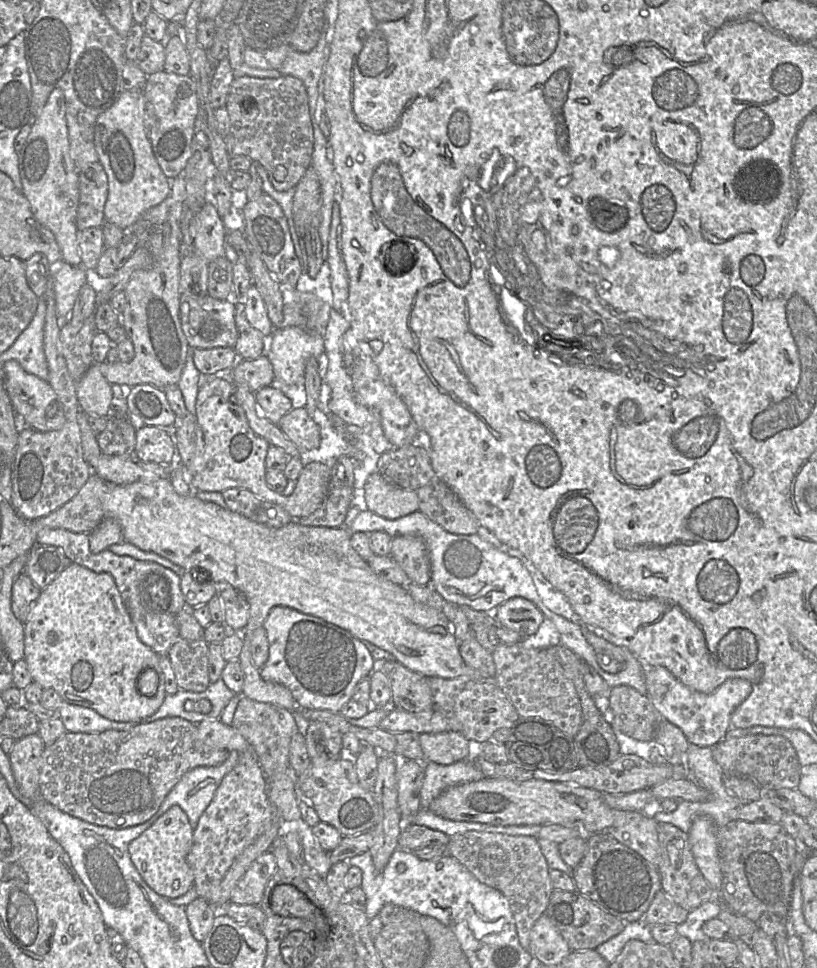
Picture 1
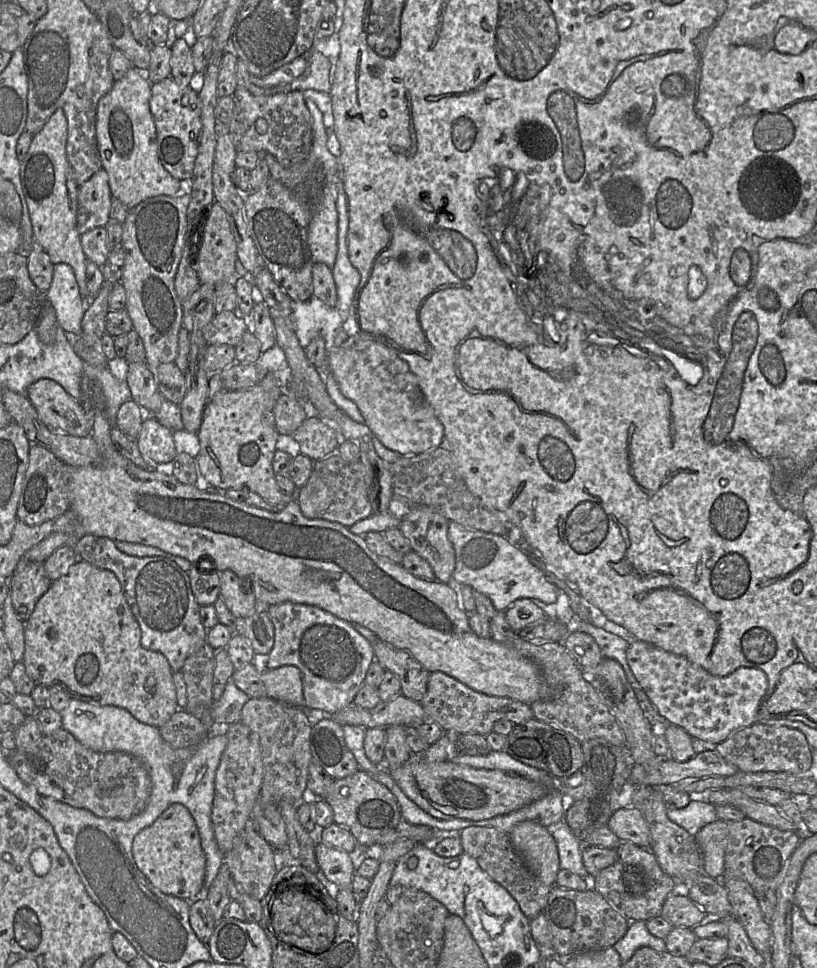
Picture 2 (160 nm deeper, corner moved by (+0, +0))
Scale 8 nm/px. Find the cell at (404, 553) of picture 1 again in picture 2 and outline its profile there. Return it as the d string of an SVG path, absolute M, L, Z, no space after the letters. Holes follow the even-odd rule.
M413 505L402 517L399 529L410 542L411 549L432 567L437 581L449 584L455 568L455 550L448 538L450 521L428 506Z

